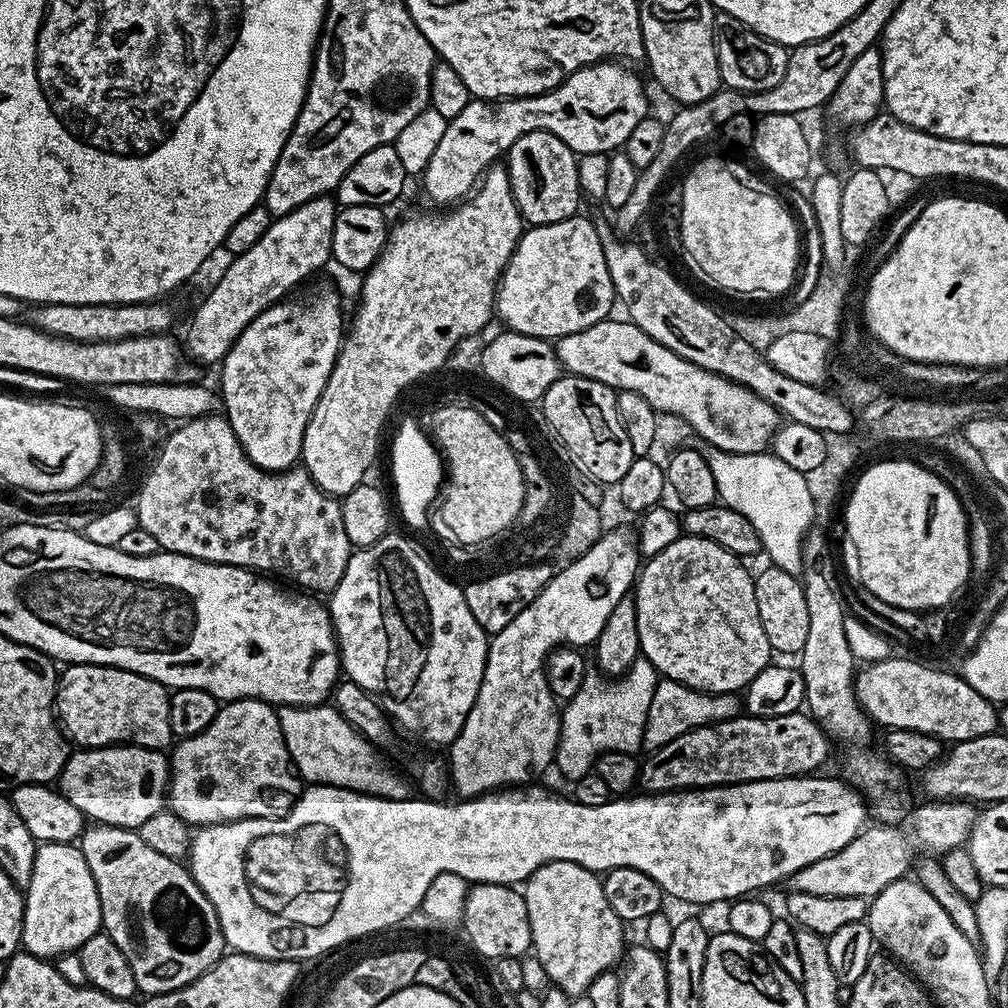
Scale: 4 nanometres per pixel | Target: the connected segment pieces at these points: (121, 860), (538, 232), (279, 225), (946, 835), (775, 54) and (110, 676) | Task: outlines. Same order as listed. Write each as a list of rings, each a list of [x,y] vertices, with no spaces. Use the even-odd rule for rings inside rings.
[[[93,823],[85,827],[78,847],[86,858],[86,866],[90,866],[98,890],[103,931],[114,938],[122,954],[126,954],[136,987],[145,997],[173,992],[194,982],[225,955],[226,945],[218,914],[181,861],[166,858],[166,854],[158,854],[151,846],[146,846],[136,830],[109,824]]]
[[[577,214],[562,222],[538,224],[525,231],[498,281],[494,312],[508,323],[505,325],[511,331],[552,342],[609,319],[613,303],[610,270],[606,270],[606,258],[602,254],[596,224],[588,221],[584,214]]]
[[[331,195],[319,196],[318,198],[310,198],[310,202],[302,202],[302,206],[298,206],[298,210],[290,210],[290,214],[285,216],[277,216],[272,221],[270,230],[266,230],[266,234],[262,234],[262,238],[258,238],[258,242],[254,242],[254,246],[250,246],[250,250],[246,250],[246,254],[238,254],[231,257],[227,262],[228,269],[221,274],[216,280],[216,285],[209,290],[204,296],[204,301],[196,308],[196,313],[192,316],[192,325],[188,328],[188,348],[186,344],[186,352],[193,361],[199,362],[201,365],[213,364],[219,365],[223,361],[224,356],[234,346],[234,342],[242,334],[242,330],[246,330],[246,326],[250,326],[250,322],[254,322],[254,318],[258,318],[258,314],[262,314],[262,310],[266,310],[272,304],[279,304],[281,300],[289,295],[291,288],[296,288],[303,282],[307,276],[312,276],[324,263],[332,260],[332,243],[334,242],[334,218],[338,211],[338,205]]]
[[[929,799],[916,813],[911,813],[908,828],[900,824],[877,823],[876,828],[865,827],[842,850],[810,866],[802,866],[786,884],[791,891],[802,894],[822,894],[826,898],[862,898],[868,900],[876,896],[886,886],[905,879],[913,871],[921,854],[943,854],[967,845],[976,825],[978,808],[966,800]]]
[[[725,12],[716,13],[714,42],[723,87],[733,88],[739,92],[769,92],[774,90],[774,86],[778,86],[778,82],[782,82],[789,54],[789,49],[783,44],[757,32],[751,32],[745,24],[738,22],[738,18]]]
[[[68,664],[65,669],[58,676],[54,711],[73,745],[76,743],[80,748],[107,748],[127,742],[139,748],[164,750],[173,743],[168,705],[170,692],[163,684],[125,668],[116,668],[113,664]]]

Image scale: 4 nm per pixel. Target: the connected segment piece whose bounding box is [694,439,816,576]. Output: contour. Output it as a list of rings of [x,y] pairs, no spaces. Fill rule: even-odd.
[[[701,439],[694,447],[702,458],[706,458],[713,471],[717,497],[725,507],[750,519],[750,524],[758,532],[761,549],[771,559],[771,565],[786,573],[801,575],[804,566],[801,546],[816,520],[814,501],[804,473],[766,450],[752,455],[734,455]]]

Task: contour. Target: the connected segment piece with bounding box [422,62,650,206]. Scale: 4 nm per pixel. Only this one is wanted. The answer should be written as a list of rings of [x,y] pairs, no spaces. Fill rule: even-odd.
[[[601,62],[588,64],[574,74],[570,74],[556,88],[544,92],[541,96],[510,96],[507,100],[469,99],[458,114],[458,118],[448,121],[442,140],[434,149],[429,164],[424,168],[424,192],[433,200],[436,206],[452,206],[463,201],[479,185],[483,175],[497,163],[522,134],[539,132],[541,130],[554,134],[570,150],[580,156],[595,152],[613,153],[623,149],[626,138],[634,131],[634,126],[642,122],[649,115],[648,96],[644,93],[644,84],[631,72],[631,67],[620,62]]]

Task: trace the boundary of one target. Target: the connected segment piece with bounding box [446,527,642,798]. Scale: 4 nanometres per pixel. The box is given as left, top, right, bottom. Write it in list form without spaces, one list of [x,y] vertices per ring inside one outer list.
[[[609,527],[607,530],[600,533],[600,537],[598,538],[598,542],[594,542],[594,546],[590,546],[590,550],[586,550],[586,554],[582,554],[582,558],[578,558],[574,562],[570,562],[569,564],[563,565],[553,575],[553,578],[550,583],[547,584],[547,586],[544,587],[542,590],[542,594],[538,594],[538,598],[534,598],[534,602],[530,602],[530,606],[526,606],[526,610],[522,610],[522,614],[518,614],[518,618],[514,618],[514,622],[510,622],[510,626],[506,626],[506,630],[502,630],[501,632],[495,633],[489,639],[488,641],[488,657],[486,658],[486,666],[484,667],[484,673],[482,674],[482,686],[478,690],[478,698],[474,702],[474,706],[470,710],[470,714],[466,714],[466,722],[462,726],[462,730],[459,732],[458,735],[456,735],[455,740],[452,741],[450,747],[447,749],[448,752],[448,760],[446,759],[446,771],[450,777],[450,788],[451,791],[454,793],[457,792],[457,797],[460,798],[471,798],[474,796],[482,796],[486,792],[490,792],[493,790],[500,790],[503,789],[505,786],[528,786],[533,783],[532,780],[535,778],[535,776],[540,776],[543,774],[544,771],[547,770],[547,768],[551,769],[554,764],[554,757],[556,755],[556,743],[558,742],[558,738],[560,737],[560,712],[558,711],[558,700],[552,695],[552,692],[548,689],[548,682],[547,678],[545,676],[545,657],[548,655],[548,653],[553,650],[557,649],[561,646],[583,646],[582,644],[588,644],[588,646],[595,645],[596,639],[598,638],[599,634],[602,632],[602,626],[606,623],[606,618],[609,618],[611,610],[613,610],[614,606],[618,605],[618,602],[621,602],[621,600],[624,598],[624,596],[629,595],[633,591],[634,585],[638,579],[638,573],[642,567],[642,557],[640,555],[640,546],[638,543],[638,536],[635,531],[632,532],[628,528],[612,528]]]

